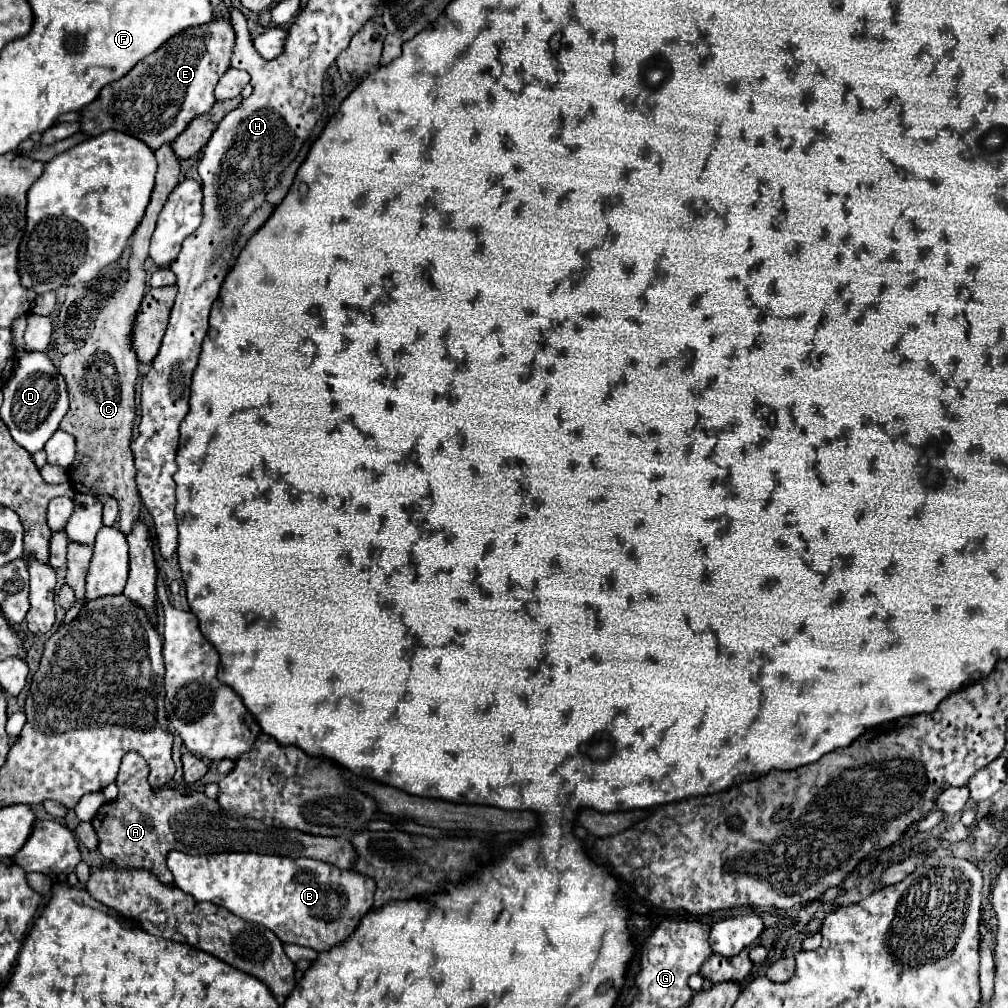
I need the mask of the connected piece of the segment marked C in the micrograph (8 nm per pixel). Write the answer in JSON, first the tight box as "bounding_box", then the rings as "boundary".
{"bounding_box":[58,145,180,533],"boundary":[[[170,145],[160,147],[160,151],[156,151],[156,161],[158,171],[152,199],[146,207],[142,223],[132,235],[130,279],[118,293],[112,295],[104,311],[98,315],[96,327],[86,345],[78,351],[64,355],[58,365],[58,373],[66,381],[70,399],[70,409],[64,415],[60,429],[76,439],[76,459],[68,467],[68,479],[78,493],[108,493],[110,497],[114,497],[120,507],[122,533],[128,533],[132,529],[132,523],[138,519],[140,513],[140,497],[134,481],[136,467],[130,451],[132,423],[136,415],[134,385],[138,377],[138,361],[130,345],[132,317],[136,317],[136,307],[142,303],[142,297],[146,293],[146,273],[142,265],[148,257],[148,245],[156,227],[158,213],[162,211],[168,195],[176,187],[180,175],[180,161],[172,153]]]}

